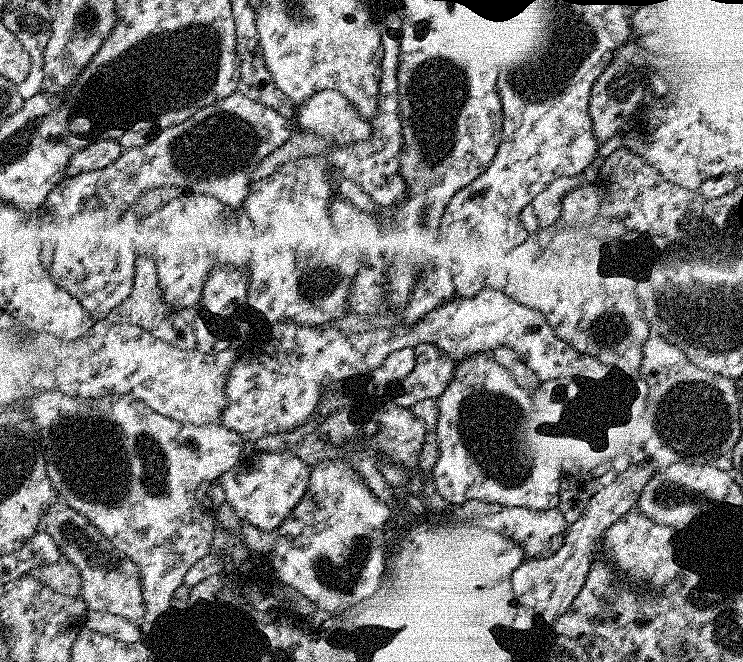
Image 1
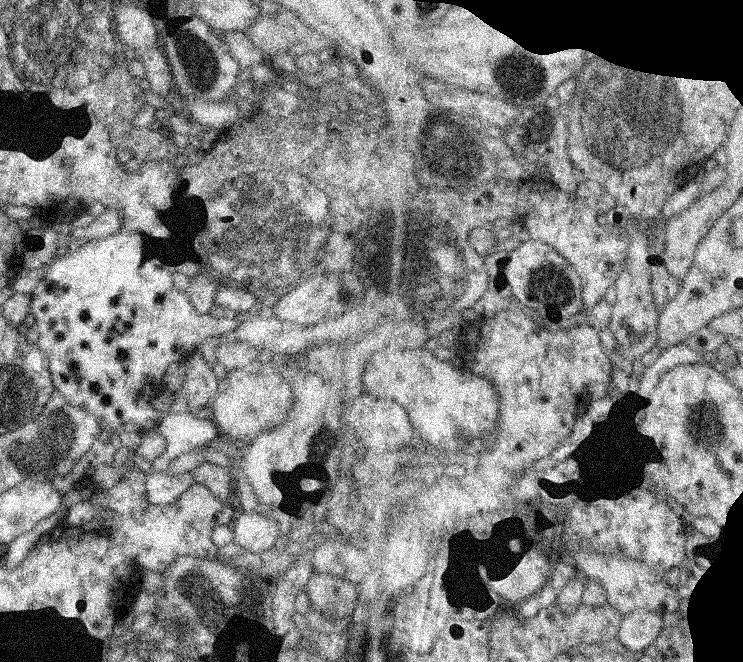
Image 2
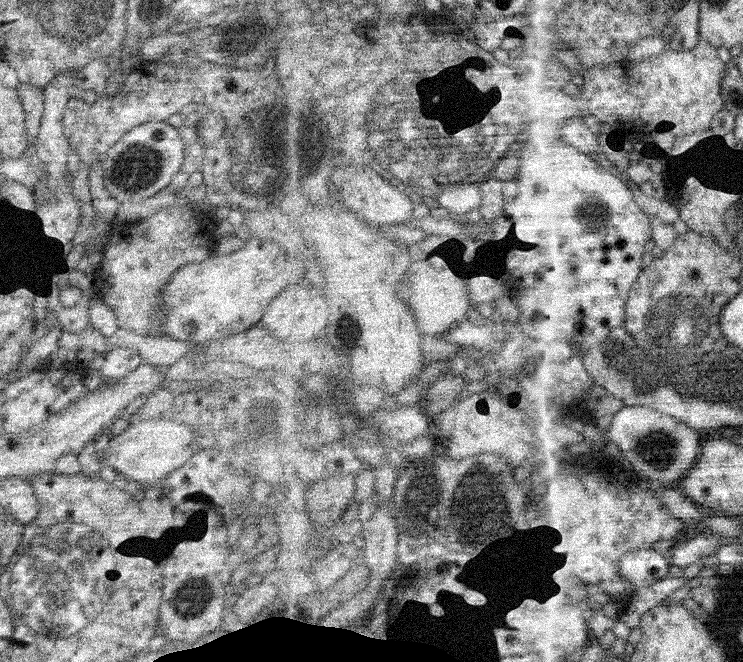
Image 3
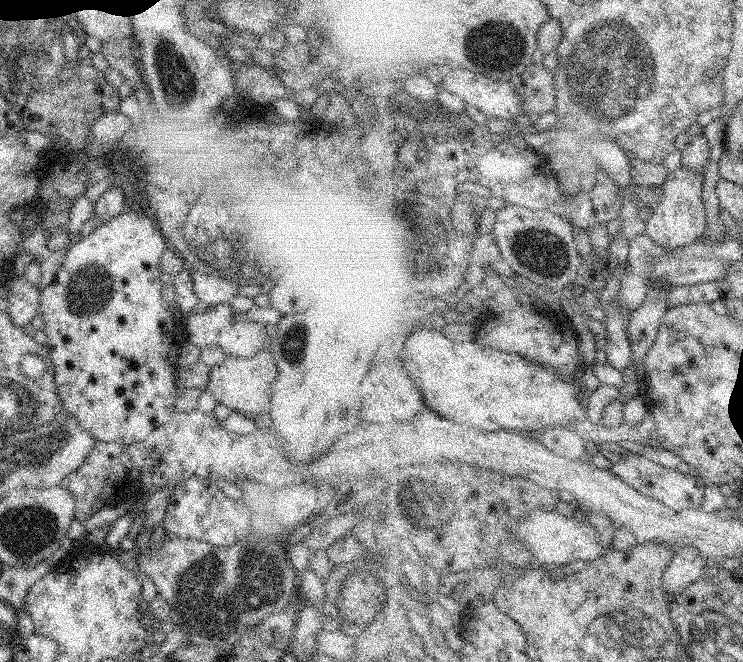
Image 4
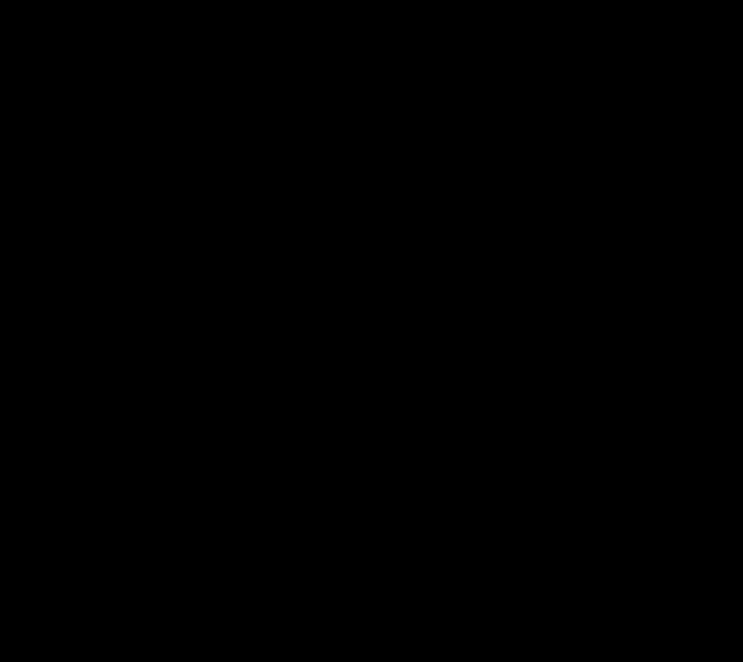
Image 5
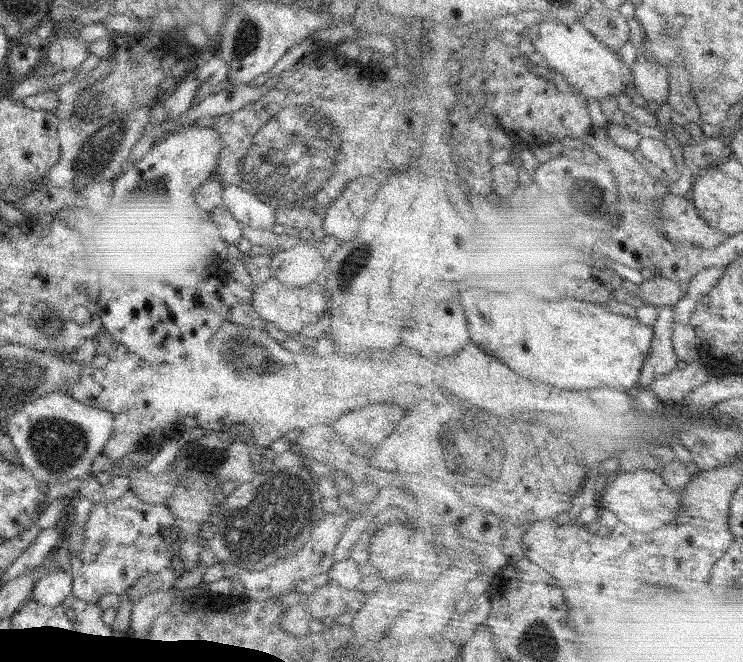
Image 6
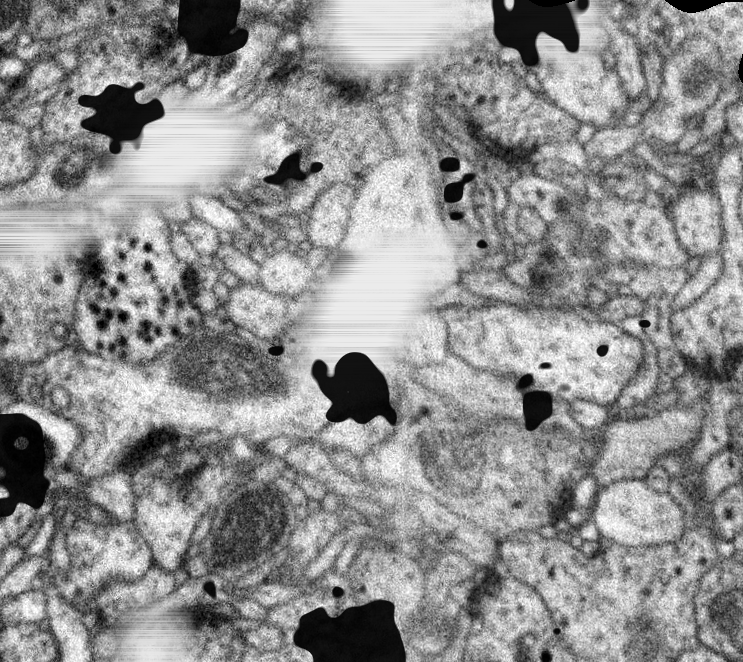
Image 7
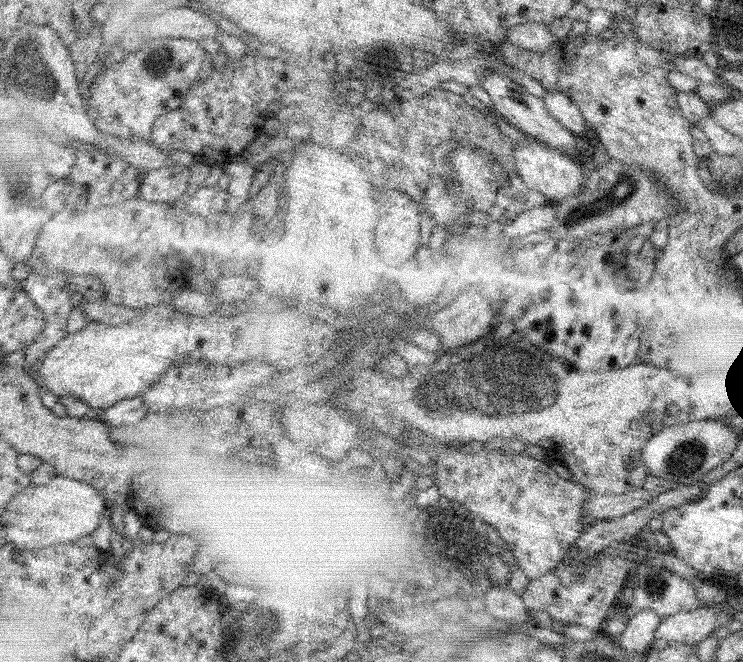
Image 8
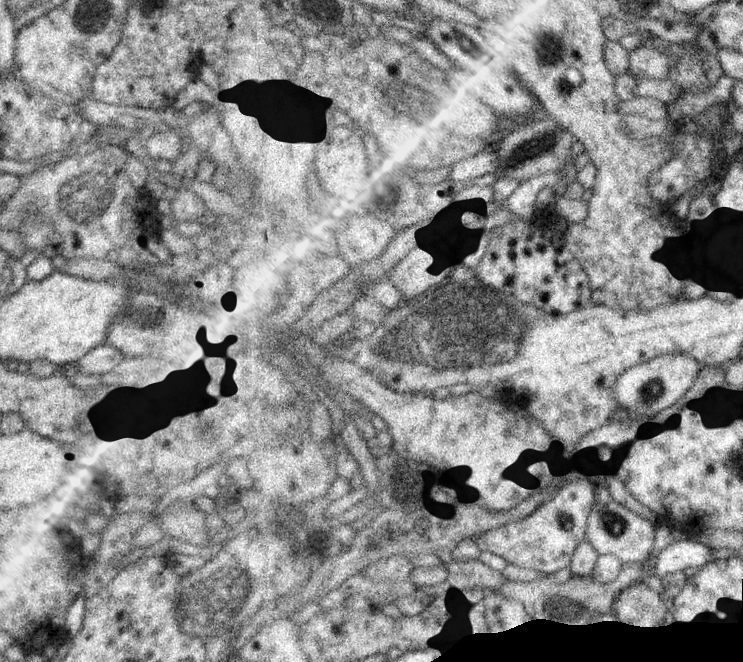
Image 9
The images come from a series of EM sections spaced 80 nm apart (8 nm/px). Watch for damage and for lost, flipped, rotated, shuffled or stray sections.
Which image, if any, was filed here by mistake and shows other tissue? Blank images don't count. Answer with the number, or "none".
1

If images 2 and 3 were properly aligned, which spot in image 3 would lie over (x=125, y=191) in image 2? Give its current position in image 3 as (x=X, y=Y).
(x=567, y=114)

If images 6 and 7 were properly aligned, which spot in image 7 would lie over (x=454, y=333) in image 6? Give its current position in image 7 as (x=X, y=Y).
(x=432, y=344)

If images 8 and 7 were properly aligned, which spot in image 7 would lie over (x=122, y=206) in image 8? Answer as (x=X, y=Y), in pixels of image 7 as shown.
(x=608, y=202)

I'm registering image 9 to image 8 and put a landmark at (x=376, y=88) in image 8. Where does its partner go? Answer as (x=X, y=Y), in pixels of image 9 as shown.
(x=316, y=28)

